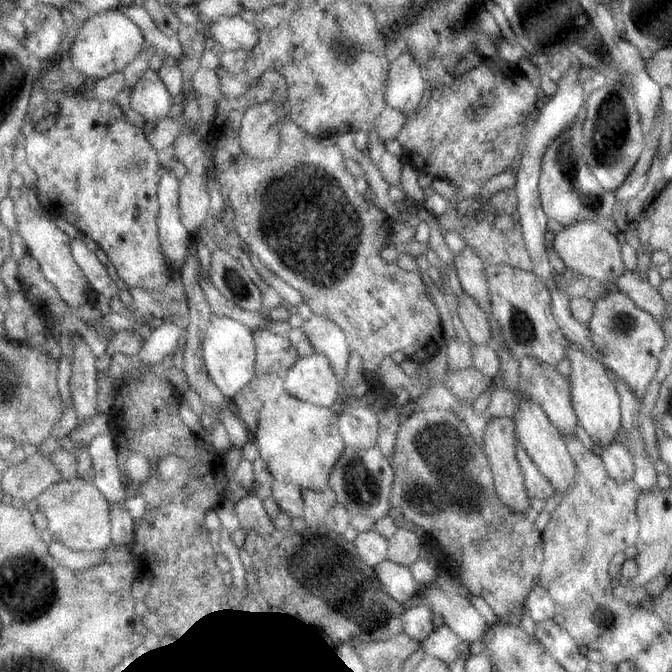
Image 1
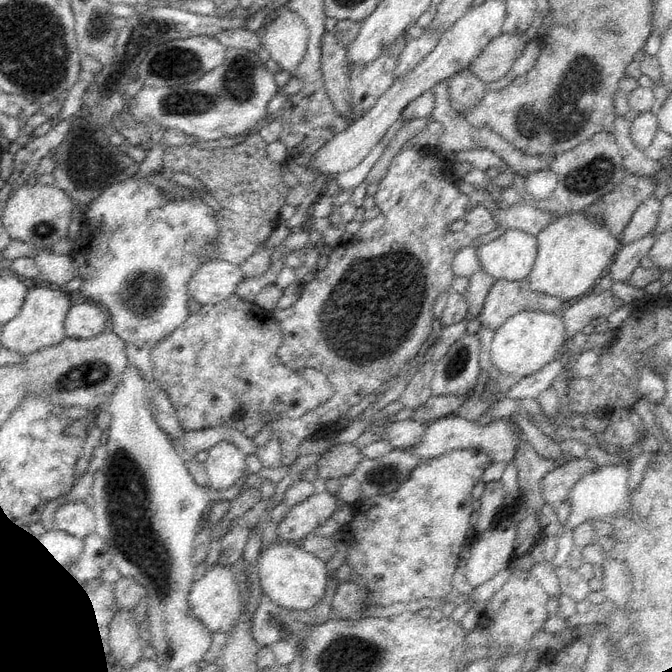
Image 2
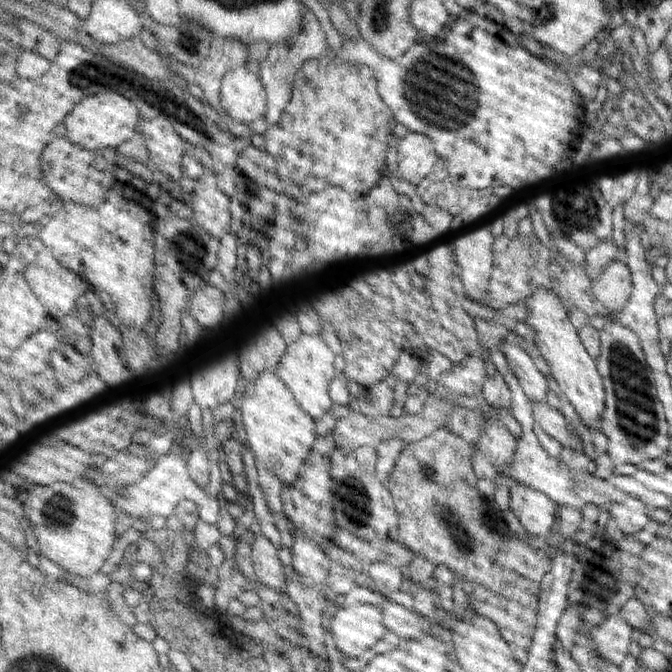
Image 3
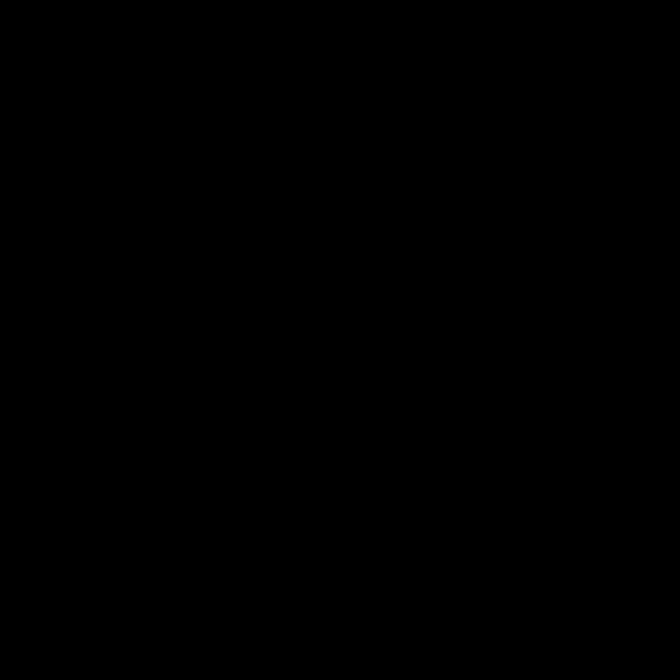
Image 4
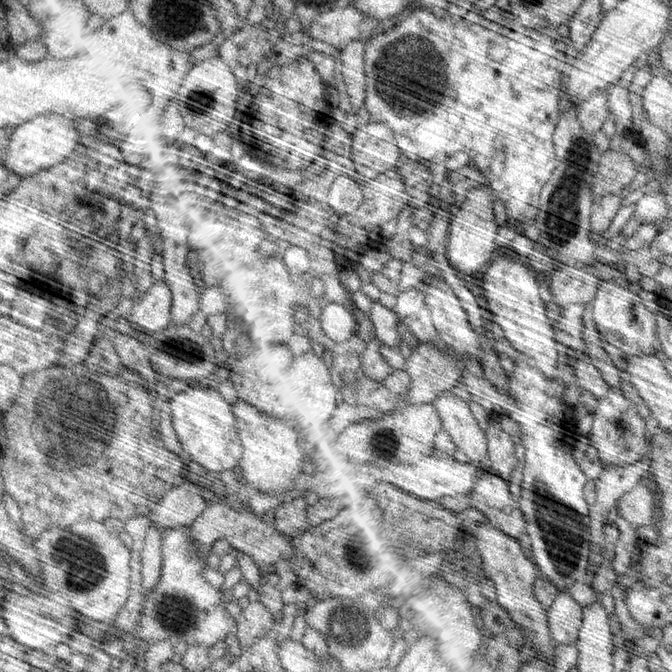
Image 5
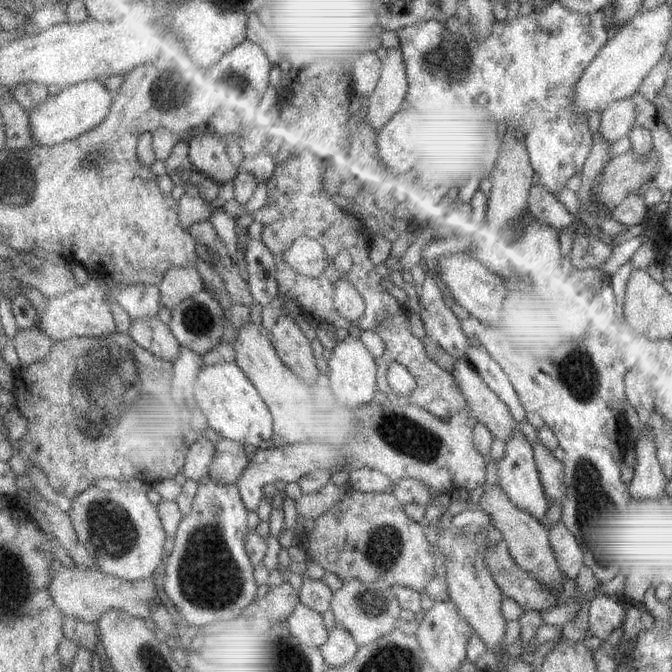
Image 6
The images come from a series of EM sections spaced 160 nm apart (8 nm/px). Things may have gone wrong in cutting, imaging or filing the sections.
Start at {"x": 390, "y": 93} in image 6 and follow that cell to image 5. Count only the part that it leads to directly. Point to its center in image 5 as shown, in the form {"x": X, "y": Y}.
{"x": 354, "y": 57}

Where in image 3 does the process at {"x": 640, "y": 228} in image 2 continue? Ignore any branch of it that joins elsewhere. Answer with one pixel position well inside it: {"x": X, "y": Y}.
{"x": 310, "y": 561}

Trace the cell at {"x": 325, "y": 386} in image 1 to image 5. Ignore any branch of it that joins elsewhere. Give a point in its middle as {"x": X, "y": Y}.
{"x": 309, "y": 397}

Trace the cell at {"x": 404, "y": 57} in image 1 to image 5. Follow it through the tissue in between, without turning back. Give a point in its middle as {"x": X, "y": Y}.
{"x": 376, "y": 151}

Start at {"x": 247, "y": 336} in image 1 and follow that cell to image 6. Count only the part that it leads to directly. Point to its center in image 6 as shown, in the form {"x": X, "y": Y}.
{"x": 230, "y": 401}

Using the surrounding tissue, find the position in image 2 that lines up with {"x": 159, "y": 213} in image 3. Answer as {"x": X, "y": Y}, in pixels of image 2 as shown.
{"x": 364, "y": 504}

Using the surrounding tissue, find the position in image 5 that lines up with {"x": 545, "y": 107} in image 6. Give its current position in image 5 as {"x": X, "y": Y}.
{"x": 512, "y": 119}

